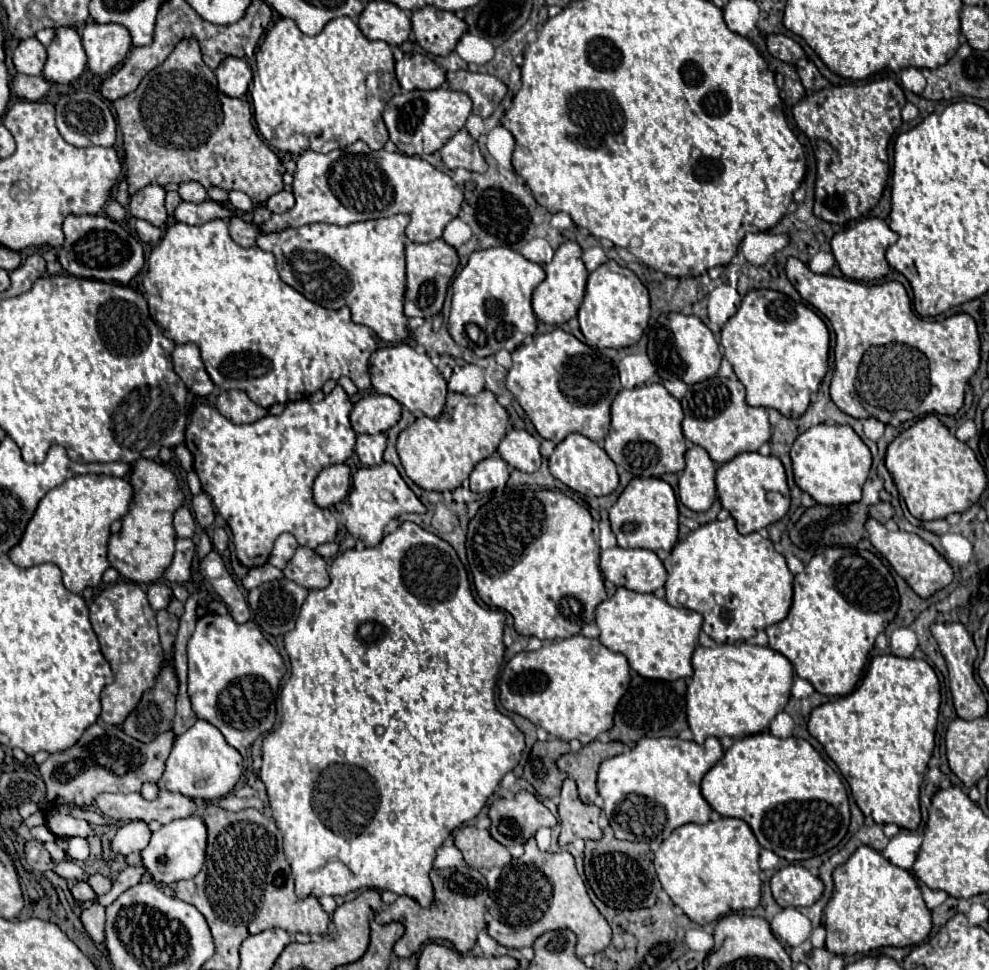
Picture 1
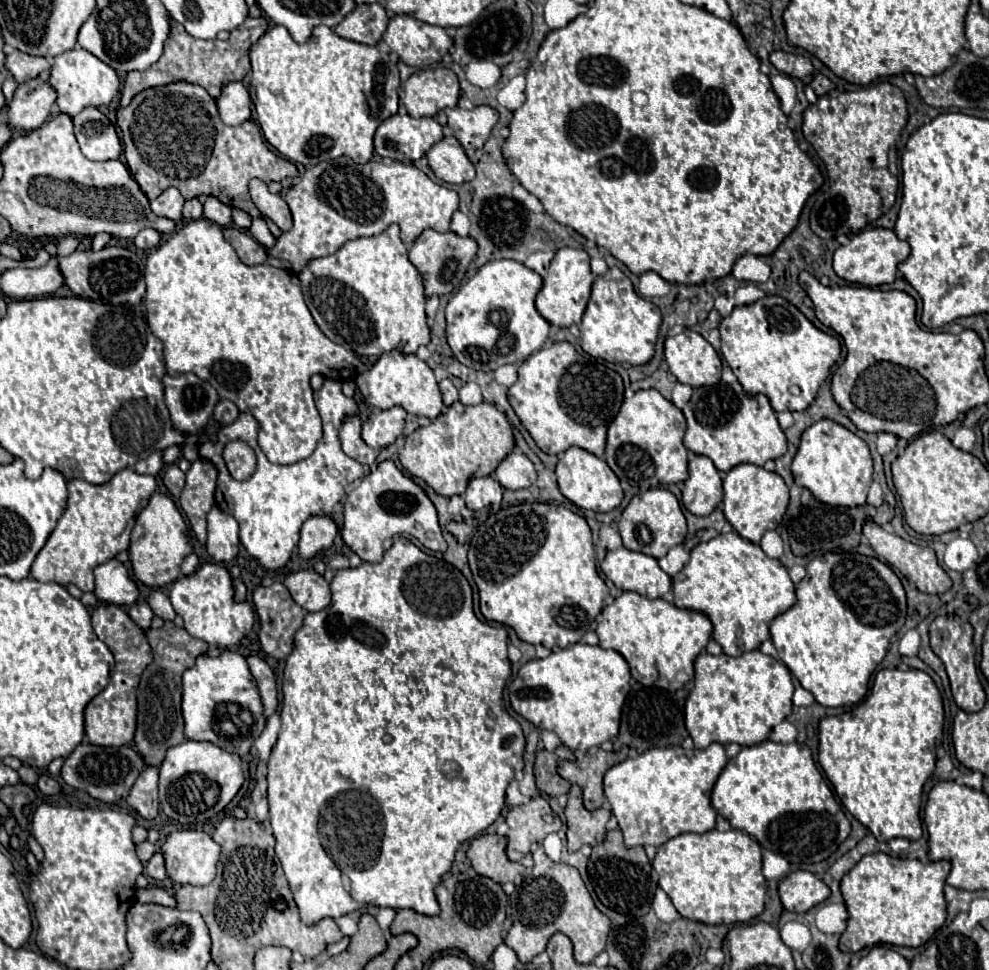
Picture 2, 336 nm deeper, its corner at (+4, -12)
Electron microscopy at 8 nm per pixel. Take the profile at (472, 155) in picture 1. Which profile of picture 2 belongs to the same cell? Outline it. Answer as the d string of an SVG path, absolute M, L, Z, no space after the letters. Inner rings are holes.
M443 137L427 151L431 171L447 183L465 183L475 179L475 167L455 137Z

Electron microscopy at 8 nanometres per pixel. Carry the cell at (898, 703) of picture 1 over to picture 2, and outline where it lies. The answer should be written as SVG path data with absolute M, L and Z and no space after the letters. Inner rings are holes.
M881 669L875 675L871 693L851 711L835 717L825 717L819 723L819 765L835 787L845 809L859 819L877 841L893 837L919 839L923 835L919 809L925 781L935 771L937 747L943 741L943 701L935 681L917 669Z

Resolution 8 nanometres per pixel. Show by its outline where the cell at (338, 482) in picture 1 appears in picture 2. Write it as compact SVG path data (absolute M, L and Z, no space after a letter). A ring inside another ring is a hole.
M311 517L301 527L301 539L299 539L299 557L309 561L319 551L325 551L333 545L333 539L337 535L337 525L331 517Z

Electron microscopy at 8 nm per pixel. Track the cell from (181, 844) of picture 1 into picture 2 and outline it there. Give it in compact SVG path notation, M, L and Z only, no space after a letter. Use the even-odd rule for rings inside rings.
M175 831L167 837L161 851L165 853L165 867L167 875L173 883L179 885L209 885L215 877L215 865L219 861L221 847L205 833L205 831Z

